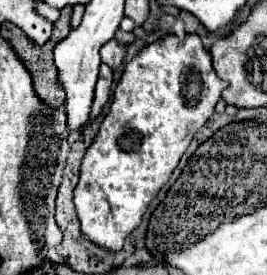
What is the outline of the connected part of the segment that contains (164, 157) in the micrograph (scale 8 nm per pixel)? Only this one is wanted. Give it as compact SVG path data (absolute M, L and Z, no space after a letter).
M196 33L188 35L186 39L168 35L162 41L142 49L126 65L116 85L110 111L100 125L98 137L84 155L80 181L74 189L74 205L84 237L112 253L122 249L124 239L142 223L142 215L146 213L148 205L172 177L174 169L180 163L180 157L188 149L196 131L202 129L206 121L214 115L214 107L220 101L222 89L224 81L220 81L214 73L210 53L204 49Z

